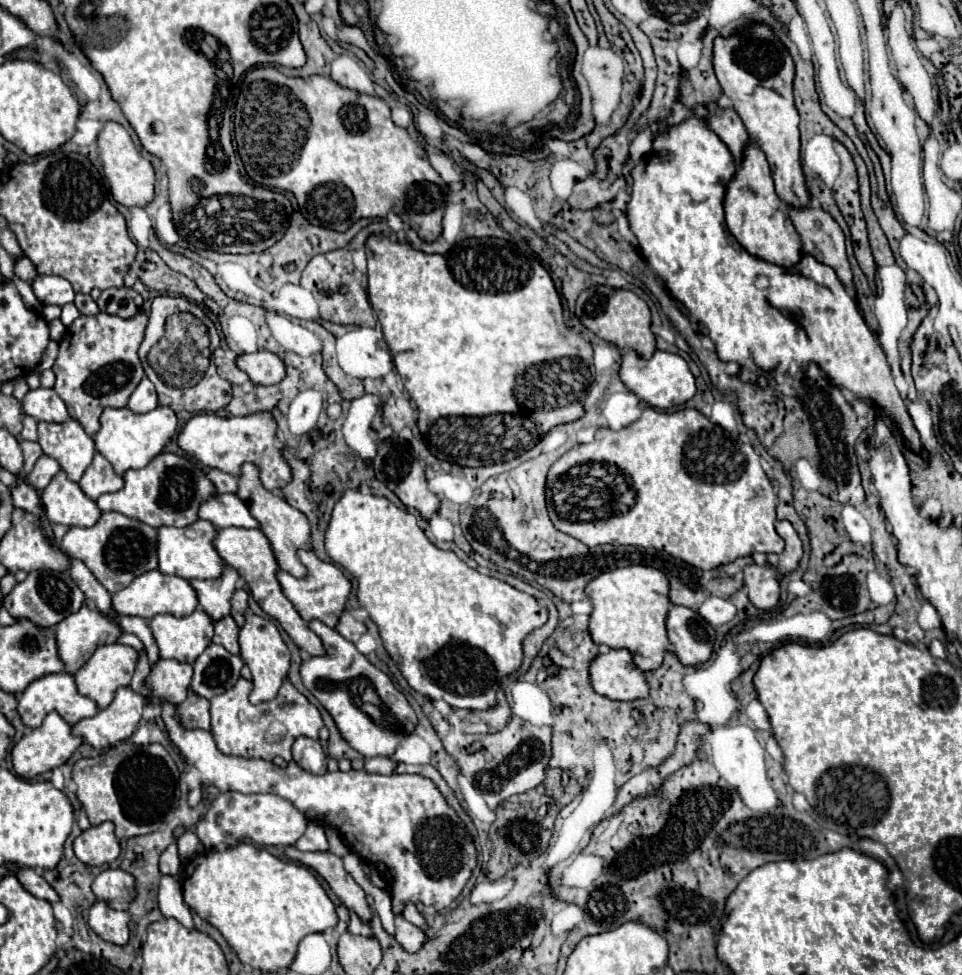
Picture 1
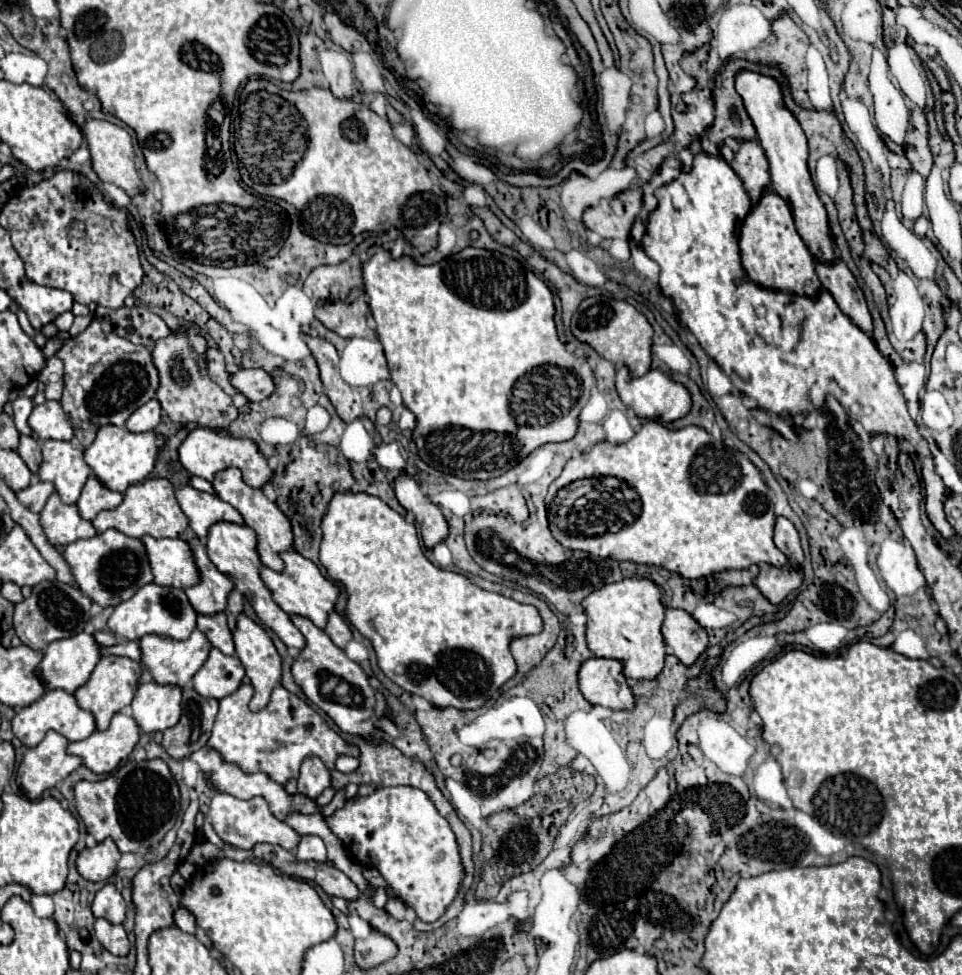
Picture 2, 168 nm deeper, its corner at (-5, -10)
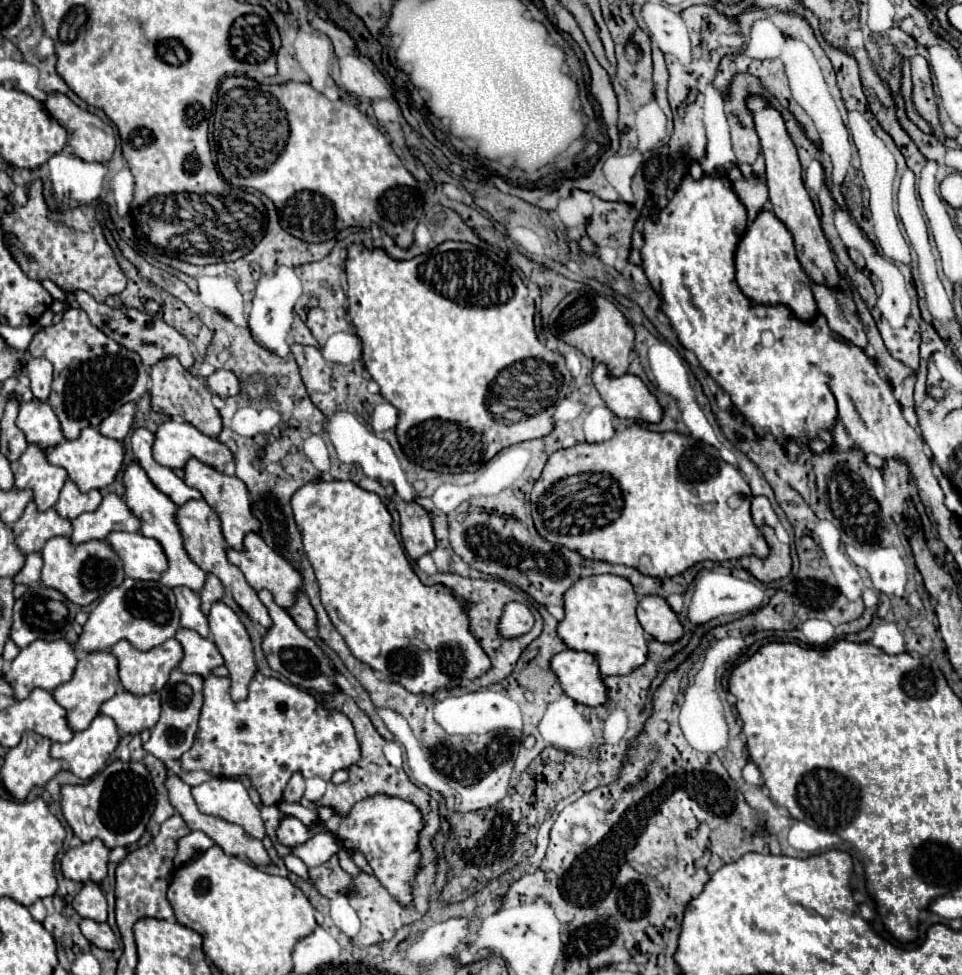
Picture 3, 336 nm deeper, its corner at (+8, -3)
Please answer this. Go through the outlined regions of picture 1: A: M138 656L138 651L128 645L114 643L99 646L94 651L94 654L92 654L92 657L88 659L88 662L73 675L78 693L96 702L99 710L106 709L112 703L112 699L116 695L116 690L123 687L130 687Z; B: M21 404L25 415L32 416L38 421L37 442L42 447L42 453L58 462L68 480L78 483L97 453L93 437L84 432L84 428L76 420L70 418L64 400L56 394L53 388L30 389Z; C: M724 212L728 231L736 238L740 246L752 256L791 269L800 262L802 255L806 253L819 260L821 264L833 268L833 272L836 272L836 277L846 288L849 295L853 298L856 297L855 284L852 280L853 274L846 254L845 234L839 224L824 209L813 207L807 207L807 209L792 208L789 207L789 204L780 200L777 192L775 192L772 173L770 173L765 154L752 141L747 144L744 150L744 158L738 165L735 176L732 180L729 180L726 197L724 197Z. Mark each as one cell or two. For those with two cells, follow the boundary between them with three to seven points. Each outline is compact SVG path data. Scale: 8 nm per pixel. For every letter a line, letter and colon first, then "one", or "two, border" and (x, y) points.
A: one
B: two, border (70, 418), (60, 423), (38, 421)
C: two, border (789, 207), (789, 218), (805, 252)

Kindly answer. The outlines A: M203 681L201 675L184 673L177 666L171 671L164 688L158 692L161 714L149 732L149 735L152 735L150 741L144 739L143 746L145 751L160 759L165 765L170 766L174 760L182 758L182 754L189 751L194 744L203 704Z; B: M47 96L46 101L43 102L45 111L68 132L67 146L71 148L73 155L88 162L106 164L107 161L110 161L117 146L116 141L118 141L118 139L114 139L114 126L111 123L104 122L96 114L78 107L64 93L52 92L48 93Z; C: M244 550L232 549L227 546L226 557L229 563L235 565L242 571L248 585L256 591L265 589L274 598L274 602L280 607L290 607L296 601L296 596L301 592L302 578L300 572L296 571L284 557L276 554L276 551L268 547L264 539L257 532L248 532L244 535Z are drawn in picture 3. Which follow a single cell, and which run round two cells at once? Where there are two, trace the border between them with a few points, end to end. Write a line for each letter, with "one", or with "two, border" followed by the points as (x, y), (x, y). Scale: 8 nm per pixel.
A: one
B: one
C: one

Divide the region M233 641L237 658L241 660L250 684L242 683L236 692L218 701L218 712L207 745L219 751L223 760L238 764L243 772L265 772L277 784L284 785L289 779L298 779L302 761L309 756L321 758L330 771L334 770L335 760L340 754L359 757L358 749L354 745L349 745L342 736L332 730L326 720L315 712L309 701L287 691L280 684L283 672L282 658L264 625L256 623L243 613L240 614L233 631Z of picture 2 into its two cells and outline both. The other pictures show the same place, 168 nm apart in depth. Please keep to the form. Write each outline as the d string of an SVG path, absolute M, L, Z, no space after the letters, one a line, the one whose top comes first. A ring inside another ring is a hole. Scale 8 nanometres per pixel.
M243 613L237 618L236 629L233 631L233 641L237 658L241 660L245 668L246 677L248 677L250 685L255 690L255 694L253 694L253 698L249 702L249 709L252 712L263 710L271 700L273 689L281 682L283 672L282 658L277 648L275 648L273 640L267 634L266 627L256 623Z
M241 684L239 689L225 698L218 701L219 707L217 716L212 726L212 734L207 745L219 751L223 760L234 762L241 767L243 772L257 773L265 772L275 780L277 784L284 785L289 779L298 779L300 766L303 759L309 756L318 756L325 763L327 769L332 771L335 767L335 760L338 755L349 755L359 757L358 749L354 745L349 745L335 730L328 726L326 720L315 712L312 705L305 698L297 696L286 690L282 684L275 686L271 695L271 700L266 708L252 712L249 709L250 699L253 698L255 690L250 684Z

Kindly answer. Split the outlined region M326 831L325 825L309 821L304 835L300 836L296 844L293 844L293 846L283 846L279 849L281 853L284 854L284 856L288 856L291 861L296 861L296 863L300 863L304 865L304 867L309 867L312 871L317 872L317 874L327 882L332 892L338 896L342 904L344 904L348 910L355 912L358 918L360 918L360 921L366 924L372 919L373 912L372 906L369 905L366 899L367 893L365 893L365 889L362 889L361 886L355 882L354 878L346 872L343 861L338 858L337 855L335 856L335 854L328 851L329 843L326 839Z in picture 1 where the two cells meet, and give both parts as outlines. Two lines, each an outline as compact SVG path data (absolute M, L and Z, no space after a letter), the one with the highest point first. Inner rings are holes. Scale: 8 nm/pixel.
M308 822L304 835L293 844L297 850L302 852L322 852L329 850L329 843L326 839L326 827L316 822Z
M293 846L279 848L284 856L317 872L328 884L328 887L338 896L342 904L358 915L364 924L372 919L372 906L366 899L367 893L354 878L346 872L343 861L329 851L302 852Z

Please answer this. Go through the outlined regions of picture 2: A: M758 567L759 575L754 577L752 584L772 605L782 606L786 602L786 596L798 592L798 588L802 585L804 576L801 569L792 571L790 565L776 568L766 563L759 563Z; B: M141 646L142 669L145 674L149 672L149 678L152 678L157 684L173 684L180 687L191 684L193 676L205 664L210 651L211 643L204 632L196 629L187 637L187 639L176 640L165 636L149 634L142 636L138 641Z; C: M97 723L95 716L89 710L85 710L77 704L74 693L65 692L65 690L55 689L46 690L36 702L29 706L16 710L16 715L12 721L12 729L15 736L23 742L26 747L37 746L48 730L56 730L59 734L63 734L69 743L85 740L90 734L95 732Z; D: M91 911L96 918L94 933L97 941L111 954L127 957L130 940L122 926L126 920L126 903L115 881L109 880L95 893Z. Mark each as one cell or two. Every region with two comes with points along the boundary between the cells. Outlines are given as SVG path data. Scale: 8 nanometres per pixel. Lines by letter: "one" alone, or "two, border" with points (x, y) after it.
A: one
B: one
C: one
D: two, border (96, 919), (104, 917), (112, 923), (119, 923), (121, 925)

